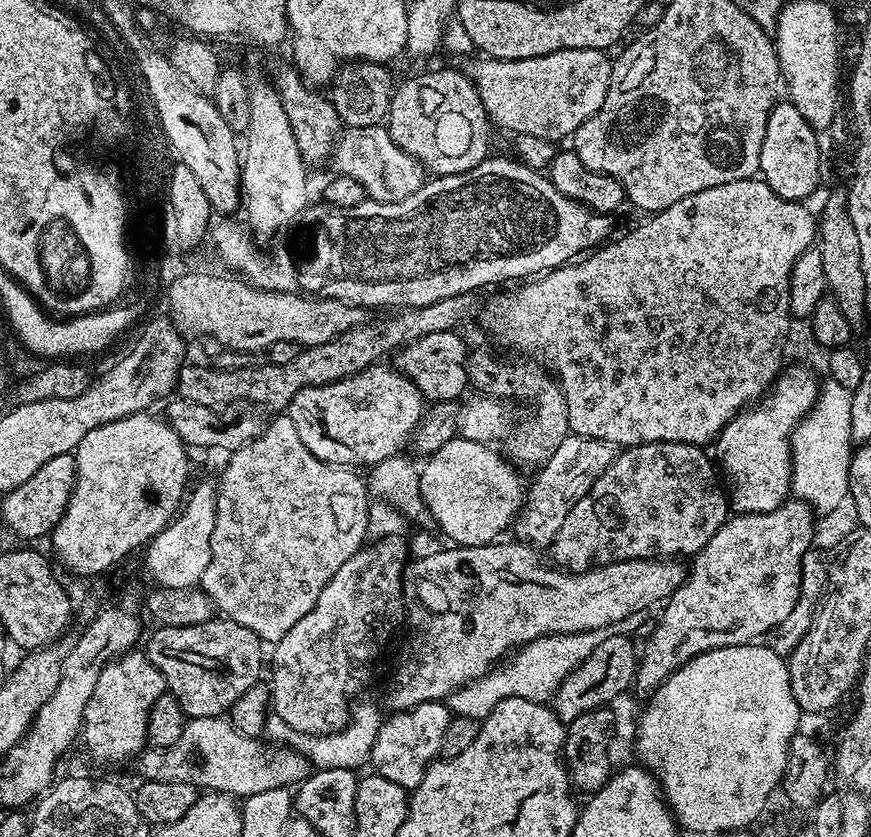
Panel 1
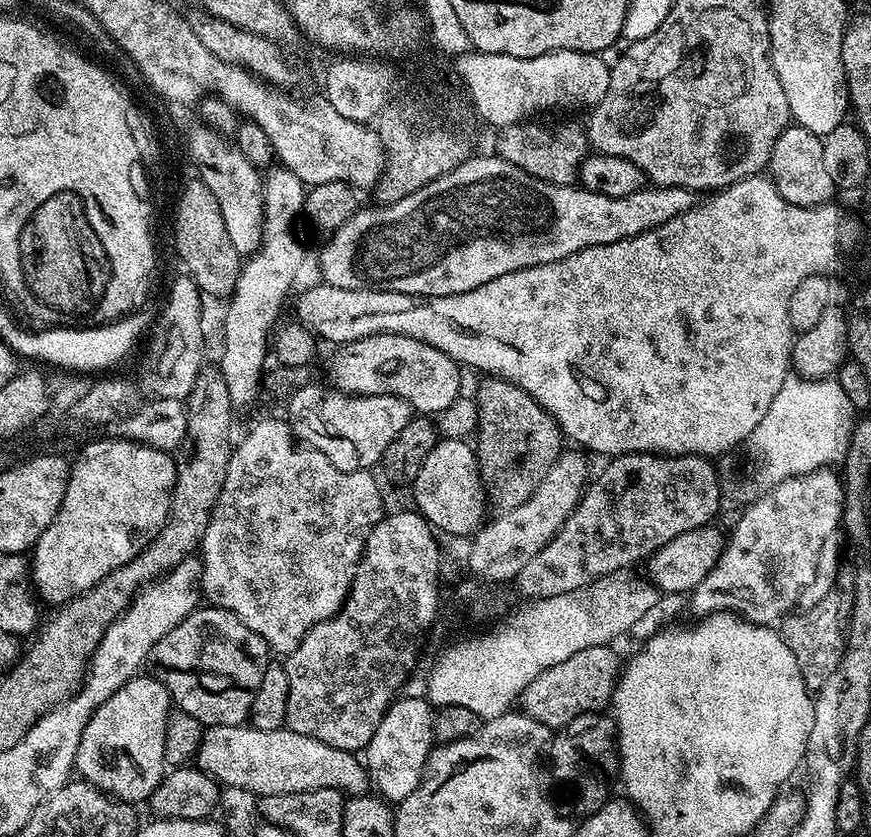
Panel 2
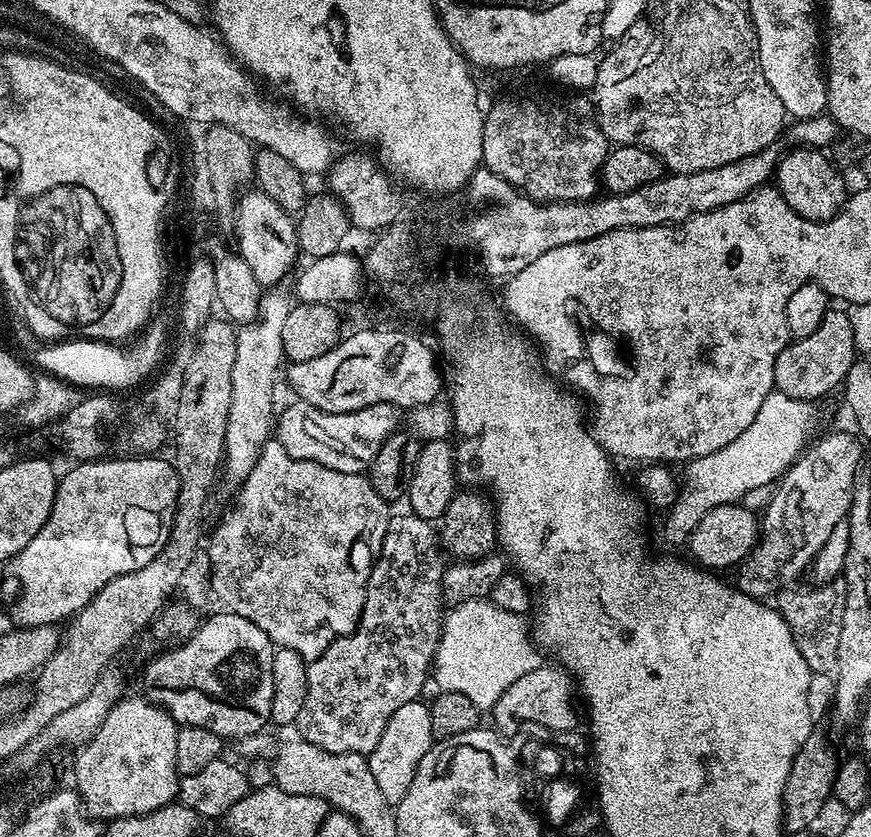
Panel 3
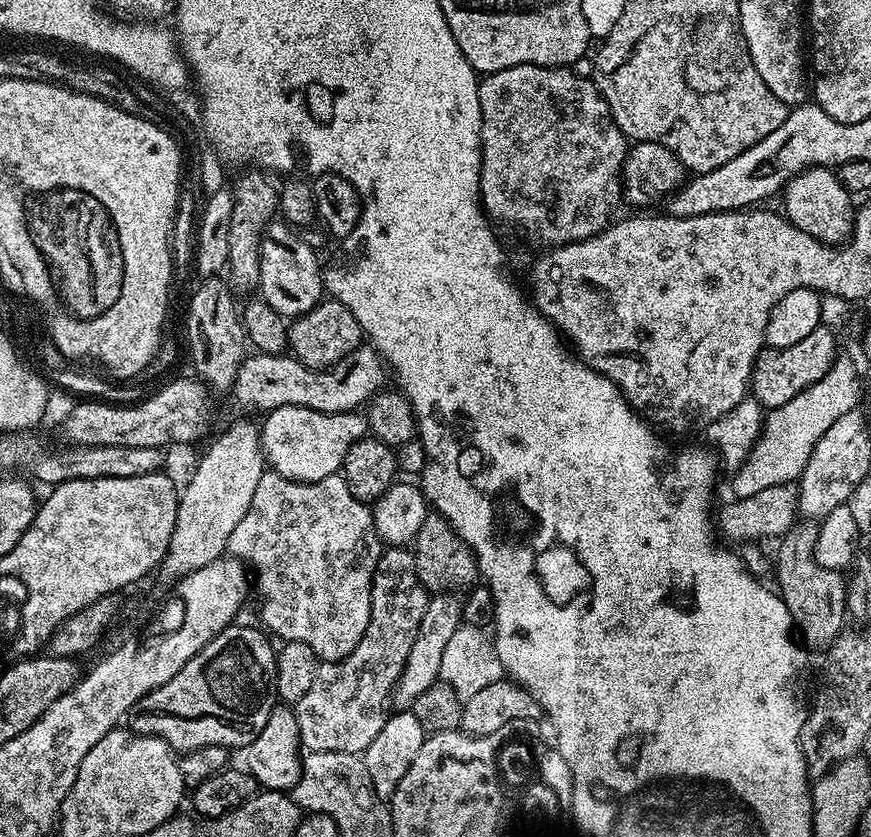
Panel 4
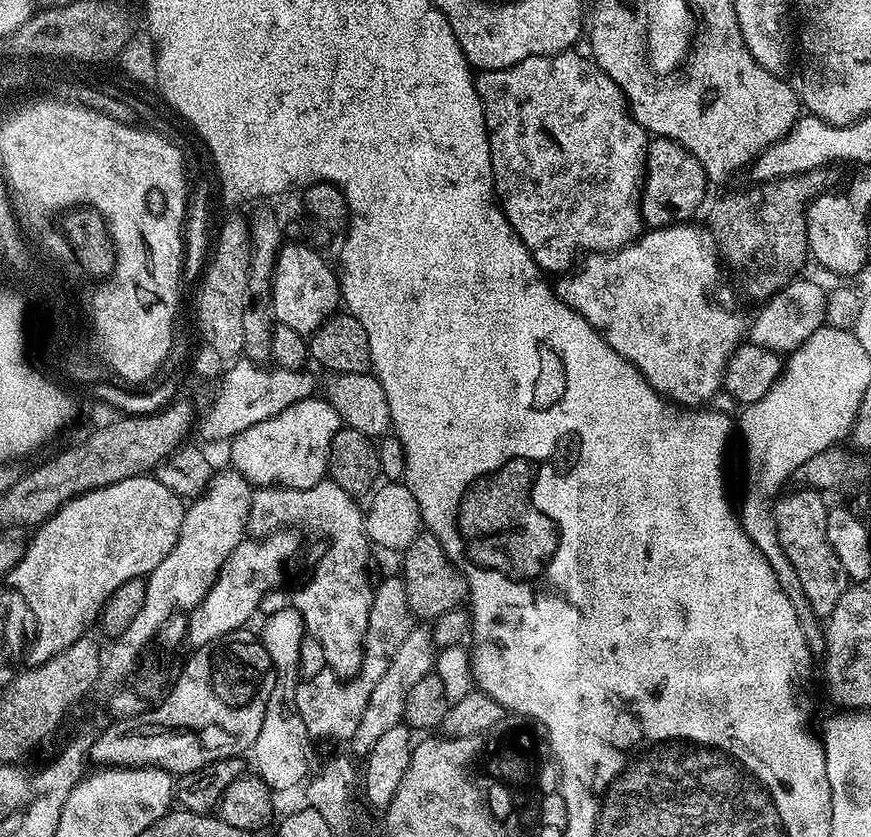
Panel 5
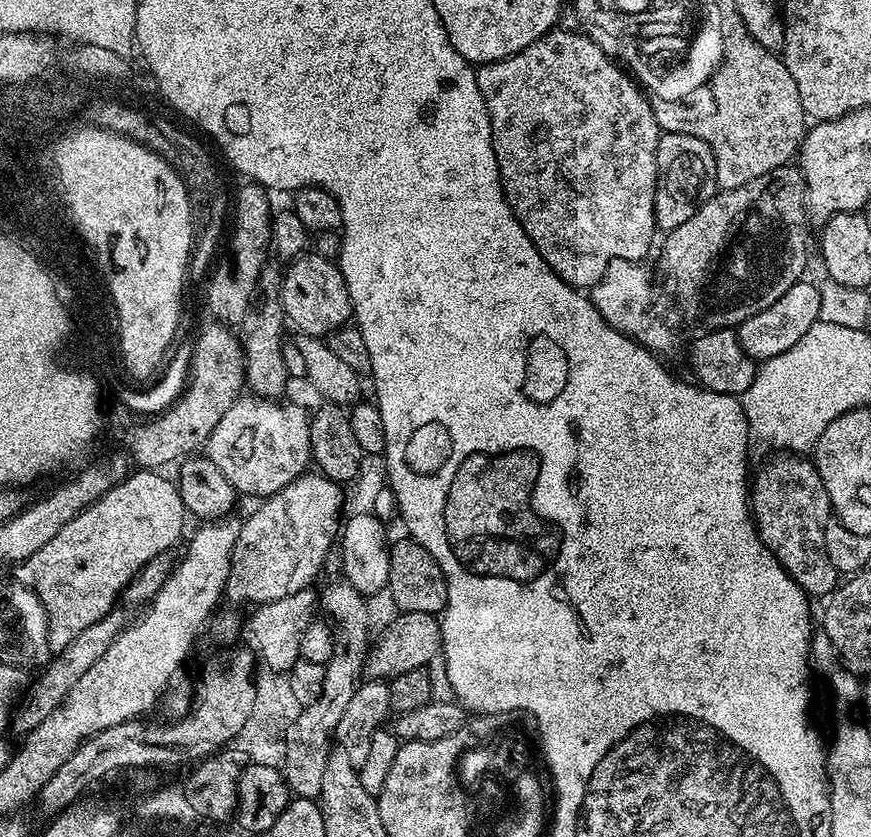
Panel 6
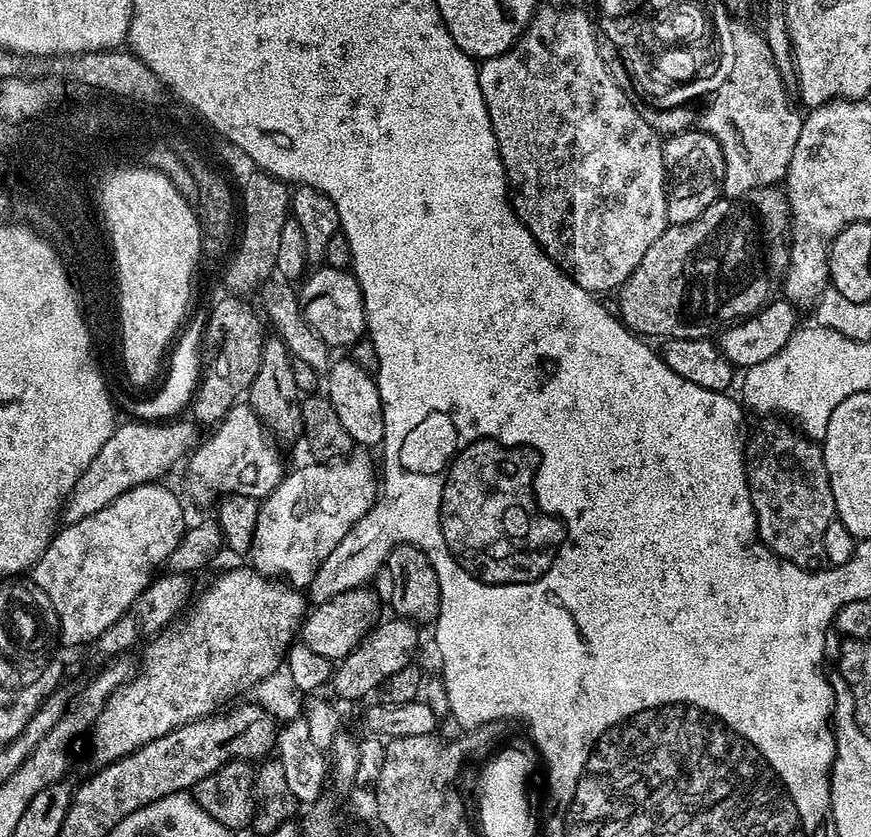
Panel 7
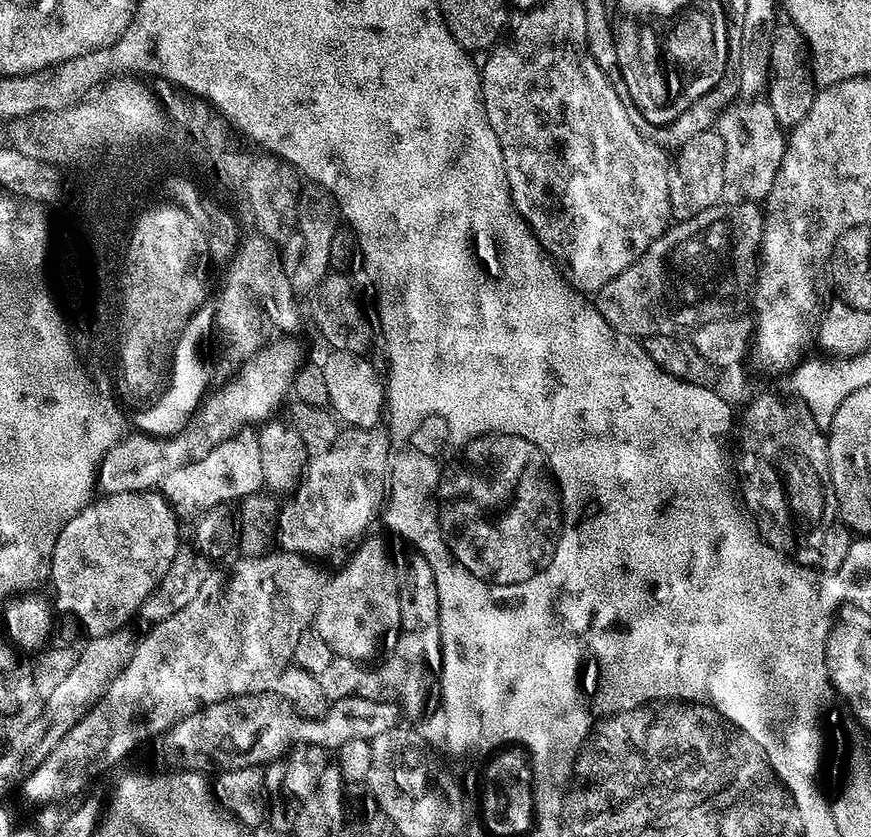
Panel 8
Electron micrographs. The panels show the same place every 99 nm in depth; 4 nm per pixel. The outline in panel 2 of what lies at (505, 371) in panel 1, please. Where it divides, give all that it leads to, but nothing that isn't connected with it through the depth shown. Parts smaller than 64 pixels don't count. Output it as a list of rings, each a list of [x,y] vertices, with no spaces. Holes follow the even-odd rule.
[[[484,378],[474,393],[474,400],[479,407],[479,425],[475,433],[474,449],[480,472],[480,480],[486,493],[487,507],[493,513],[509,512],[514,506],[522,506],[534,494],[538,482],[550,474],[550,466],[559,458],[562,445],[562,433],[556,420],[526,390],[514,386],[499,378]]]

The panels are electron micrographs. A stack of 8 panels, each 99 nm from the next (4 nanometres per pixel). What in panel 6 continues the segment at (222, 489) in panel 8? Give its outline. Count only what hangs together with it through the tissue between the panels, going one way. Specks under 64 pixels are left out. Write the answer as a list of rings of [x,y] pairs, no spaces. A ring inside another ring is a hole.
[[[241,398],[236,401],[234,406],[230,406],[230,410],[226,410],[226,415],[222,417],[222,422],[218,422],[218,426],[214,426],[214,434],[210,434],[206,445],[206,456],[210,462],[214,462],[214,465],[218,466],[222,474],[226,476],[233,487],[236,488],[237,493],[243,494],[244,492],[248,496],[260,496],[256,498],[267,498],[273,496],[278,490],[282,490],[290,482],[294,482],[298,477],[305,475],[307,464],[310,464],[312,460],[312,446],[310,444],[310,416],[306,411],[303,412],[296,404],[280,404],[284,402],[273,402],[268,398]]]

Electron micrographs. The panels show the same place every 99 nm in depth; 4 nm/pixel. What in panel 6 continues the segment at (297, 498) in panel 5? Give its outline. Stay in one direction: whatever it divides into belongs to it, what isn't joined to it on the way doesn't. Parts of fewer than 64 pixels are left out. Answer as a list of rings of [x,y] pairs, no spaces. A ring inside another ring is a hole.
[[[337,578],[333,584],[328,584],[318,596],[319,603],[328,611],[327,619],[334,625],[334,643],[332,645],[332,657],[324,665],[324,685],[322,694],[313,704],[301,707],[297,718],[283,732],[285,742],[285,760],[282,765],[284,781],[288,784],[289,793],[293,797],[302,800],[316,800],[322,790],[322,773],[325,771],[327,756],[334,745],[336,727],[338,722],[342,722],[342,713],[346,706],[350,706],[350,698],[354,698],[358,687],[358,679],[362,672],[362,657],[370,646],[370,636],[368,638],[368,604],[364,601],[364,596],[359,587],[348,583],[343,578]]]

